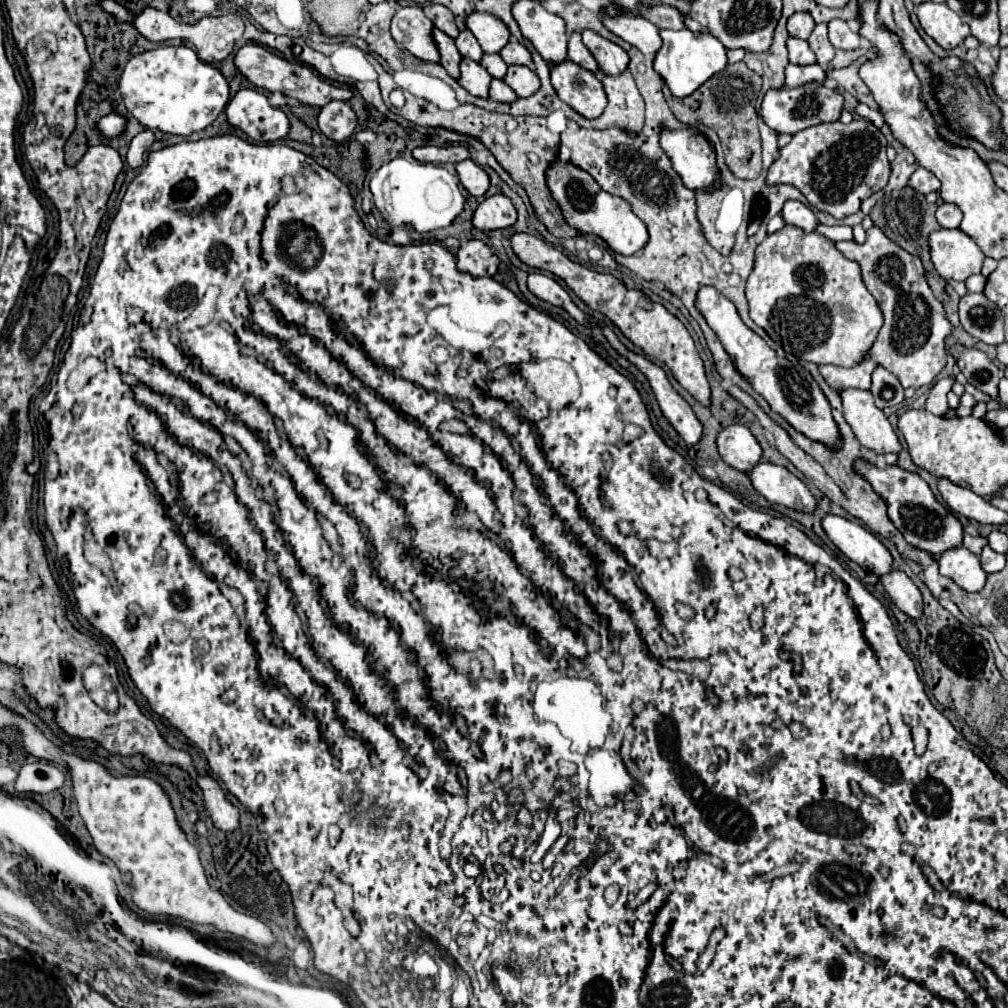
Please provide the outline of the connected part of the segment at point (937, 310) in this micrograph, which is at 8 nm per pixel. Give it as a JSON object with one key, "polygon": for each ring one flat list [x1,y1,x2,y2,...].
{"polygon":[[877,226,867,230,867,240,863,244,857,242,837,242,837,250,851,260,857,260,861,266,863,282,867,290,875,296,879,306,883,308,885,324,867,354,867,360,855,368,841,368,841,366,819,366,821,376,833,390,843,388,871,388,871,372,875,366,883,366,893,372,903,388,921,388,935,380,935,376,945,366,945,338,951,332,951,324,945,318,941,302,933,296,927,280,925,270,919,256,905,252,893,240,889,240]]}

